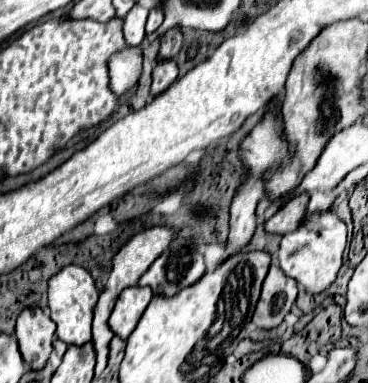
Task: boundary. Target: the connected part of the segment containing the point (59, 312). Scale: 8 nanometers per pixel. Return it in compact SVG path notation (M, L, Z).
M65 265L59 273L49 279L49 311L51 319L57 323L57 337L67 345L83 345L91 339L93 305L97 303L99 291L91 273L81 265Z

